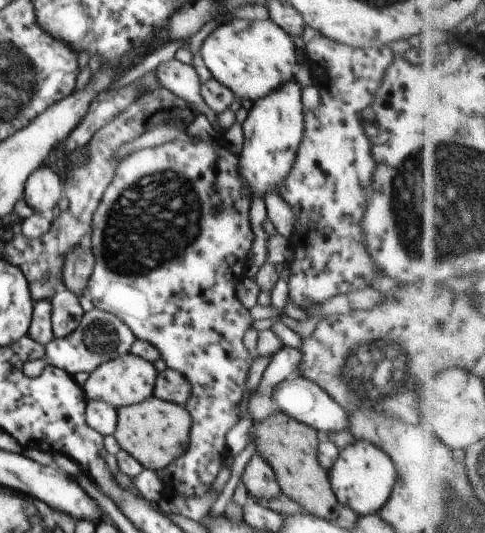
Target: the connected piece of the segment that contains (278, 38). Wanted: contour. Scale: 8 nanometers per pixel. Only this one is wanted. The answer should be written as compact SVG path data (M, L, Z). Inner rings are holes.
M233 18L220 23L201 44L201 58L212 77L241 100L259 100L287 84L297 72L296 45L285 30L271 19Z

